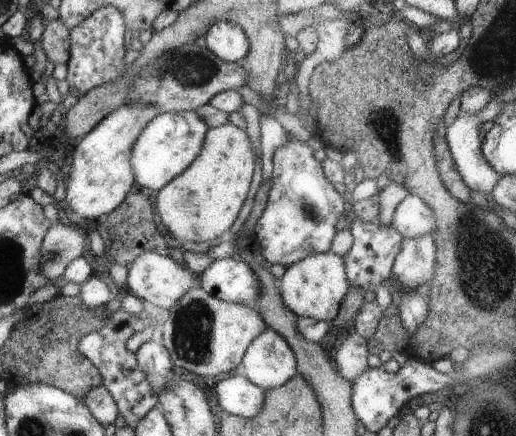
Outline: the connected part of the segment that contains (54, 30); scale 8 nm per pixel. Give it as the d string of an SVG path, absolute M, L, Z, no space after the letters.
M49 20L41 35L41 46L46 60L57 63L66 63L68 59L69 35L68 28L59 20Z

